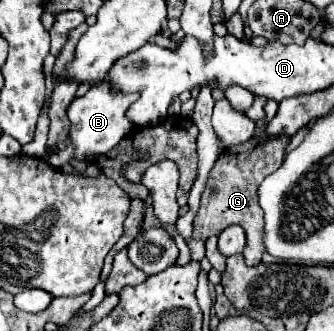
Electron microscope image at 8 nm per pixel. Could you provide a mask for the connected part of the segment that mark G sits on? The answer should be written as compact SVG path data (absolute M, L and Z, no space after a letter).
M258 122L258 136L254 140L248 140L246 144L240 144L238 148L226 148L214 168L208 174L206 188L200 196L200 208L194 216L194 238L188 242L190 258L200 262L204 258L204 242L210 236L218 236L224 228L238 224L246 233L246 246L242 252L248 266L260 264L264 254L262 248L262 208L258 204L258 186L260 182L278 170L278 166L284 160L284 148L290 142L286 136L282 138L266 138L264 136L266 124Z

